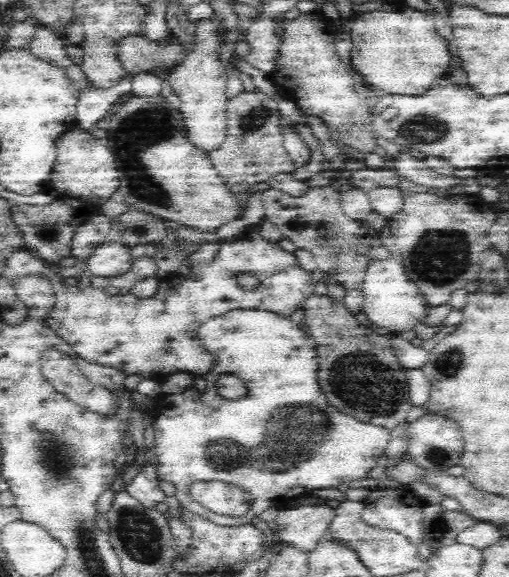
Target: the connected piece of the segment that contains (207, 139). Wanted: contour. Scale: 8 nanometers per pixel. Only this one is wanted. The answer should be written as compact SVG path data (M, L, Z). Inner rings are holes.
M201 19L197 23L197 33L191 41L187 57L172 72L166 73L165 79L169 87L181 100L178 109L188 140L197 145L207 155L216 151L226 136L226 110L230 99L225 96L225 65L221 65L217 57L219 37L217 37L219 21L217 19Z

